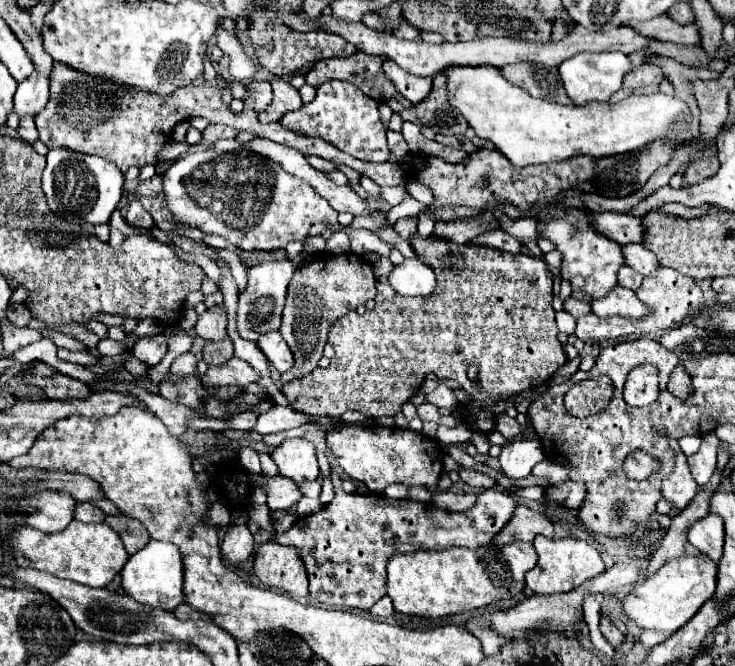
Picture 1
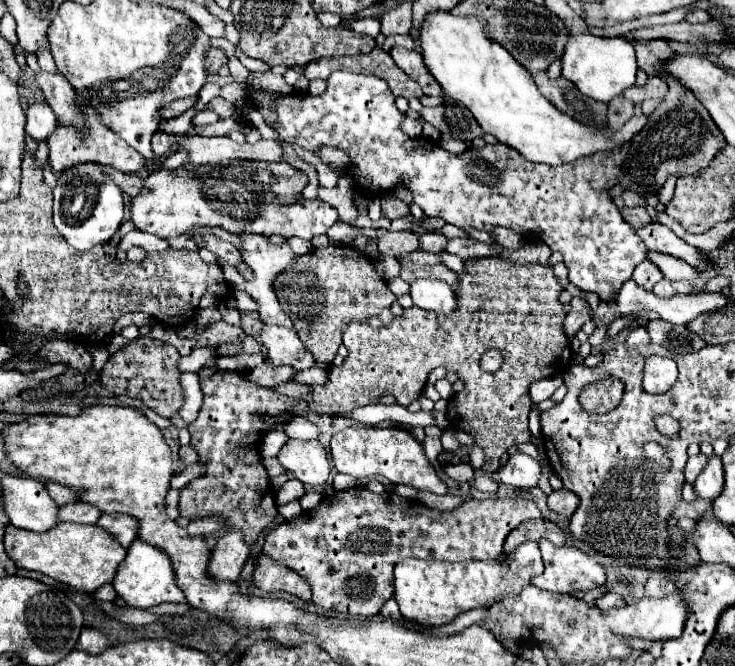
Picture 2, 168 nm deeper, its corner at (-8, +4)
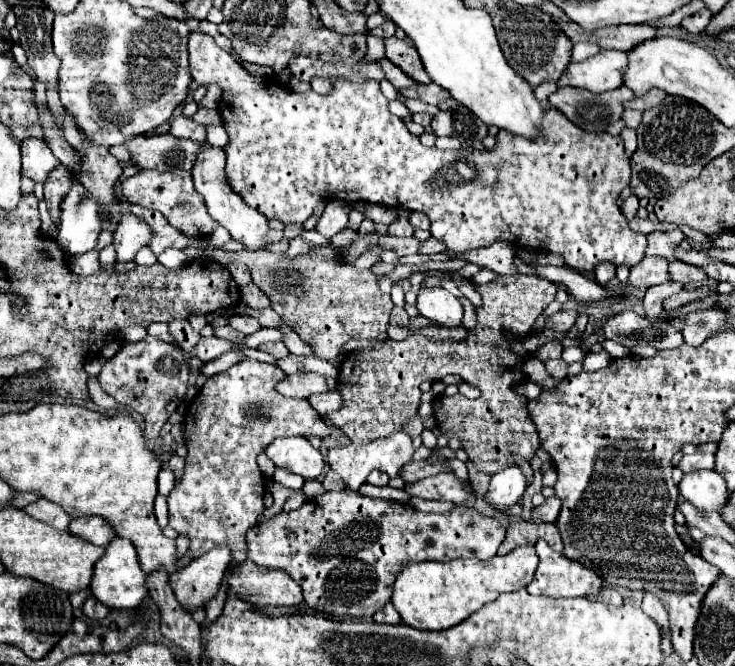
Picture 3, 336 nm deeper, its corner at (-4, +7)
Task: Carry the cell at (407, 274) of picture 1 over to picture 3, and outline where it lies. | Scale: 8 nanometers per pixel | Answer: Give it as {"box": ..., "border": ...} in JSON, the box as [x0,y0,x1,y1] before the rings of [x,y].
{"box":[416,287,462,327],"border":[[[426,287],[420,289],[416,299],[418,311],[428,317],[430,321],[446,327],[460,327],[462,325],[462,305],[458,297],[448,293],[442,287]]]}

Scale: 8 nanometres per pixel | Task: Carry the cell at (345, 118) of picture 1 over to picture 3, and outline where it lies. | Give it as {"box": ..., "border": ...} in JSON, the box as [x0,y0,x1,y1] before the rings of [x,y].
{"box":[188,33,648,273],"border":[[[192,33],[190,41],[188,41],[188,53],[190,53],[190,75],[198,85],[210,85],[210,83],[218,83],[222,89],[222,101],[220,101],[220,113],[224,119],[224,127],[226,133],[230,137],[230,143],[226,145],[226,177],[228,183],[242,195],[244,203],[254,207],[256,211],[260,211],[262,215],[266,215],[268,219],[278,219],[282,223],[304,223],[314,207],[318,205],[318,199],[342,199],[342,201],[368,201],[368,203],[378,203],[378,205],[386,205],[386,207],[408,207],[412,211],[422,211],[428,215],[430,219],[430,233],[432,237],[440,239],[446,243],[448,249],[454,251],[470,251],[470,249],[478,249],[478,247],[488,247],[496,241],[510,241],[514,245],[526,247],[526,249],[534,249],[534,251],[550,251],[550,253],[558,253],[564,257],[566,267],[578,271],[578,273],[592,273],[596,269],[598,263],[612,263],[612,265],[626,265],[626,267],[634,267],[644,259],[644,251],[648,247],[646,235],[644,233],[636,233],[628,227],[628,219],[624,217],[624,213],[620,211],[616,199],[620,195],[620,191],[624,187],[628,187],[630,183],[630,159],[626,157],[626,147],[622,137],[614,137],[610,133],[588,133],[578,129],[572,121],[568,121],[566,117],[562,117],[562,113],[554,111],[552,107],[546,109],[546,117],[544,117],[544,133],[542,133],[542,141],[526,141],[524,137],[514,137],[512,133],[500,131],[496,135],[496,145],[492,149],[474,149],[474,147],[460,147],[456,151],[442,151],[438,147],[424,147],[420,143],[420,139],[416,135],[412,135],[406,125],[402,123],[400,117],[392,115],[388,109],[388,99],[382,95],[378,81],[364,81],[364,83],[356,83],[344,77],[336,77],[332,79],[332,91],[328,95],[318,95],[312,89],[304,91],[304,93],[296,93],[290,89],[284,89],[278,83],[266,83],[266,79],[262,77],[254,77],[250,75],[228,51],[220,49],[214,39],[210,35],[204,33]]]}

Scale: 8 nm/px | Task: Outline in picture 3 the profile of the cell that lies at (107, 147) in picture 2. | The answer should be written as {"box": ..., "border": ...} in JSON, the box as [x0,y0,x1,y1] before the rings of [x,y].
{"box":[44,165,72,225],"border":[[[58,165],[44,183],[44,199],[48,201],[48,207],[50,207],[50,213],[52,213],[52,219],[56,225],[58,225],[60,201],[62,201],[64,193],[70,189],[70,185],[72,185],[72,173],[64,165]]]}

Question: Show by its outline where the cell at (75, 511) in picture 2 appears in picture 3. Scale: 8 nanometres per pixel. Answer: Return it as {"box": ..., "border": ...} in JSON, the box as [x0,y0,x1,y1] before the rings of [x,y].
{"box":[24,499,72,531],"border":[[[38,499],[38,501],[30,503],[30,505],[26,505],[24,511],[30,517],[34,517],[38,521],[44,521],[44,523],[56,527],[56,529],[62,529],[62,531],[68,529],[68,525],[72,521],[72,517],[60,505],[54,505],[50,501],[46,501],[46,499]]]}

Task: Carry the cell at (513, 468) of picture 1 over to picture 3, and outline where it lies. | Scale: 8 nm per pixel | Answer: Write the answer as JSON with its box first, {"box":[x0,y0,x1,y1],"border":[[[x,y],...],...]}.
{"box":[488,465,528,509],"border":[[[508,465],[506,469],[492,475],[488,499],[496,509],[512,507],[526,491],[526,485],[528,485],[528,477],[524,475],[524,471],[518,465]]]}

